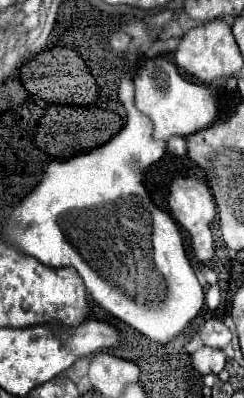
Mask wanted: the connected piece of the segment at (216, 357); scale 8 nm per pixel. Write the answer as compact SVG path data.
M199 348L193 356L191 356L191 362L193 366L201 372L201 374L219 374L223 368L225 368L225 362L227 362L227 356L223 350L217 350L217 348Z

